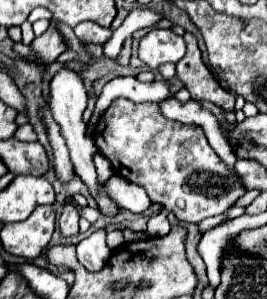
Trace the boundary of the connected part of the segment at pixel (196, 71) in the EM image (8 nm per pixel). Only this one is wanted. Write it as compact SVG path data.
M185 32L183 38L187 42L187 54L177 62L177 78L191 92L193 100L209 100L225 110L233 110L235 94L223 90L219 82L213 78L213 74L209 74L209 68L205 66L201 50L197 46L197 38L189 32Z

